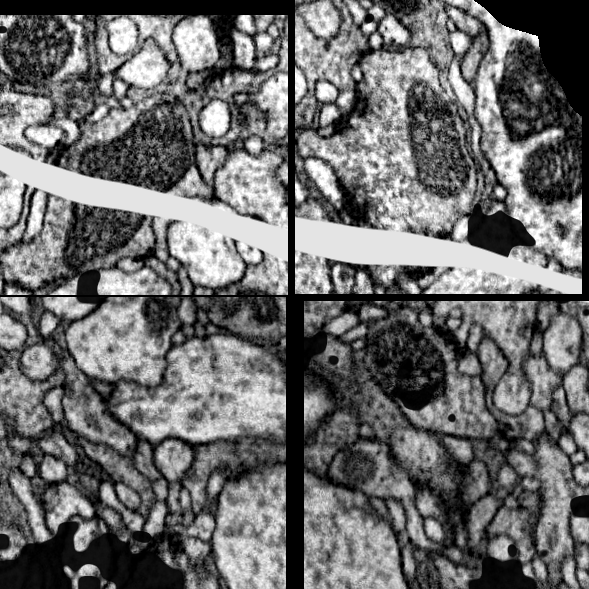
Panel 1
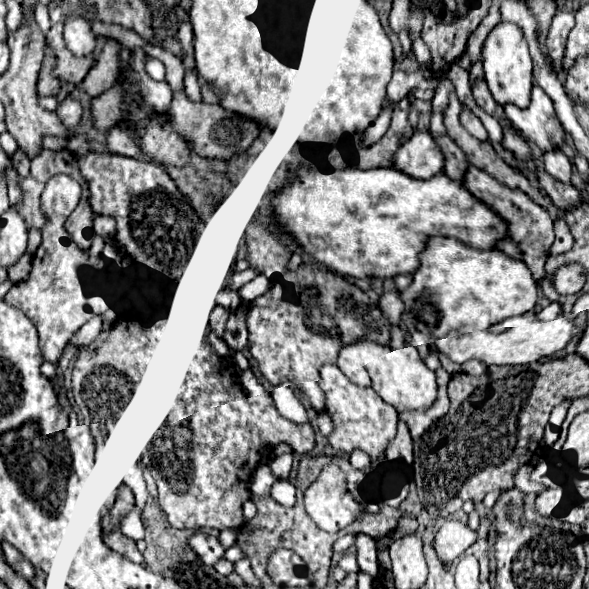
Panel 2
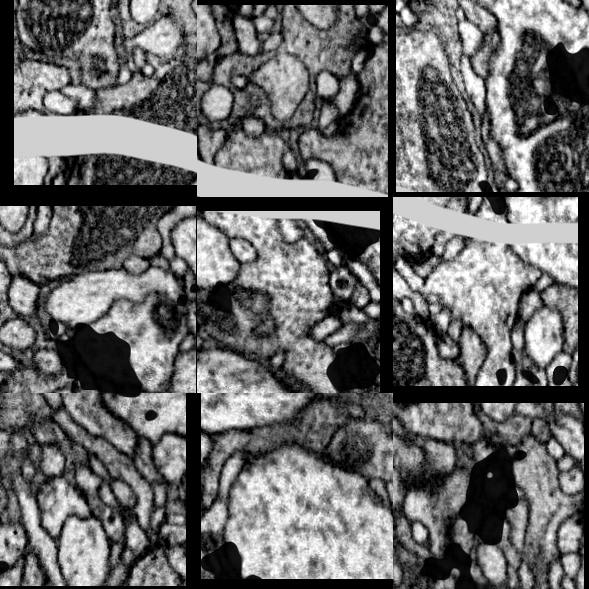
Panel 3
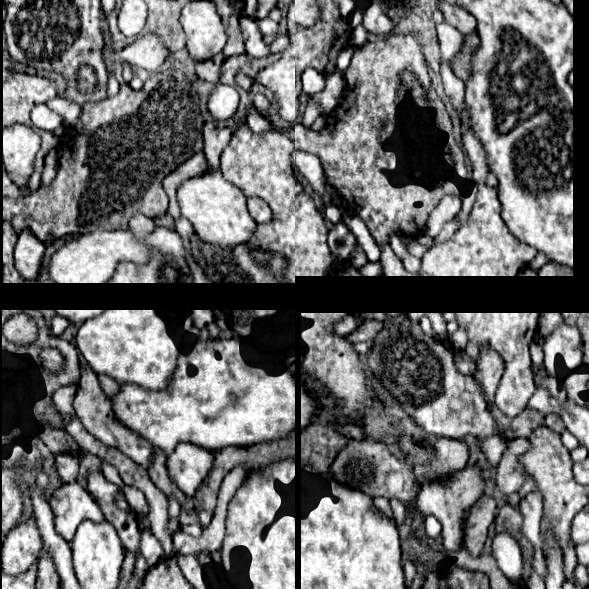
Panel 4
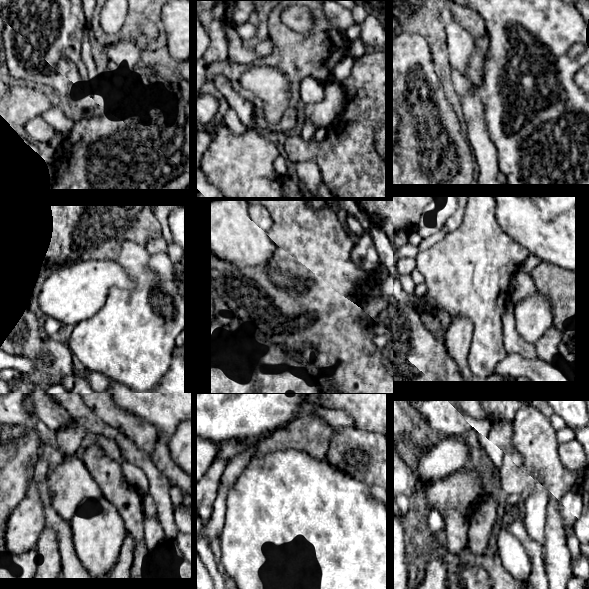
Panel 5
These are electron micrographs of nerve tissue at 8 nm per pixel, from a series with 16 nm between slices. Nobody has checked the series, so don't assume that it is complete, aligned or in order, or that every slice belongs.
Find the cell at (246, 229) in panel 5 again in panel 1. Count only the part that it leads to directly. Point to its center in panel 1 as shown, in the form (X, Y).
(209, 249)

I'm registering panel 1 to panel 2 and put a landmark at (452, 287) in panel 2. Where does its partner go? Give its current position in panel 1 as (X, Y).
(138, 338)

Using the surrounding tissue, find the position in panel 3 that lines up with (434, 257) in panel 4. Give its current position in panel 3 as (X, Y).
(438, 277)

